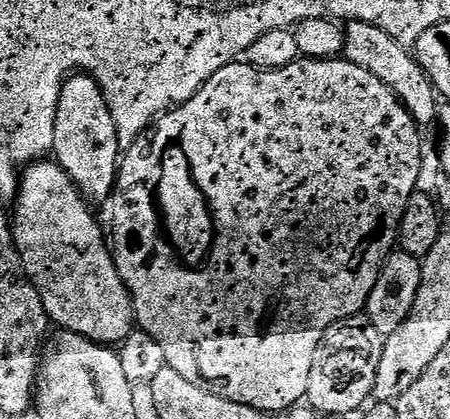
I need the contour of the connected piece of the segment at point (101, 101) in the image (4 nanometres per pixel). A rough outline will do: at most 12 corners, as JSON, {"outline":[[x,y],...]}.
{"outline":[[64,80],[55,154],[85,196],[107,200],[122,166],[109,96]]}

